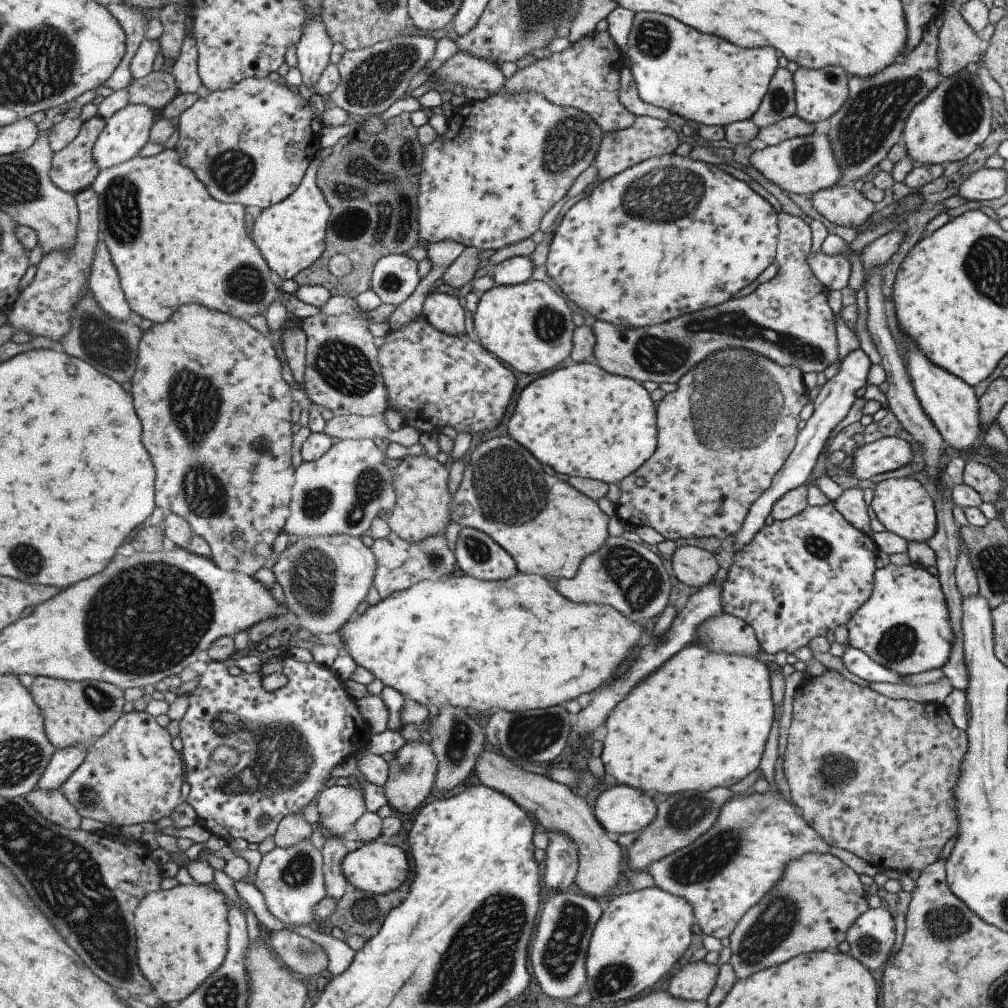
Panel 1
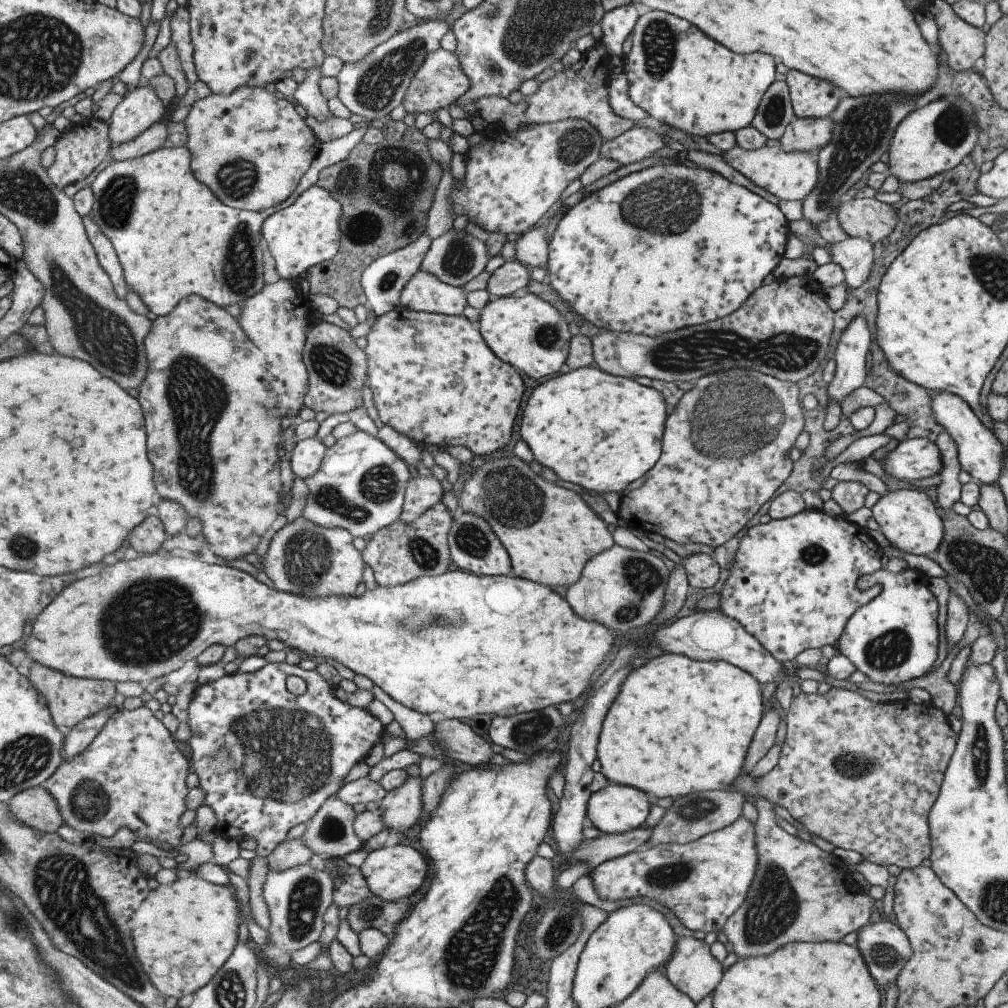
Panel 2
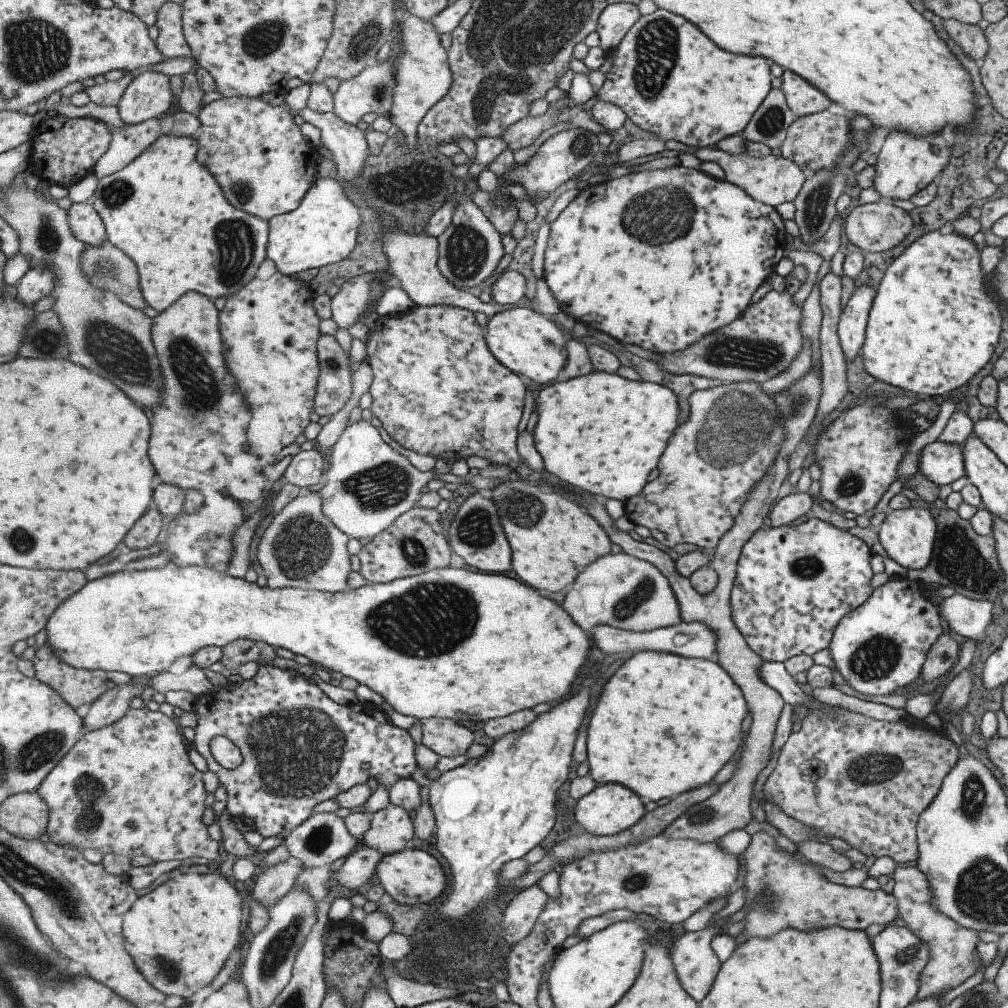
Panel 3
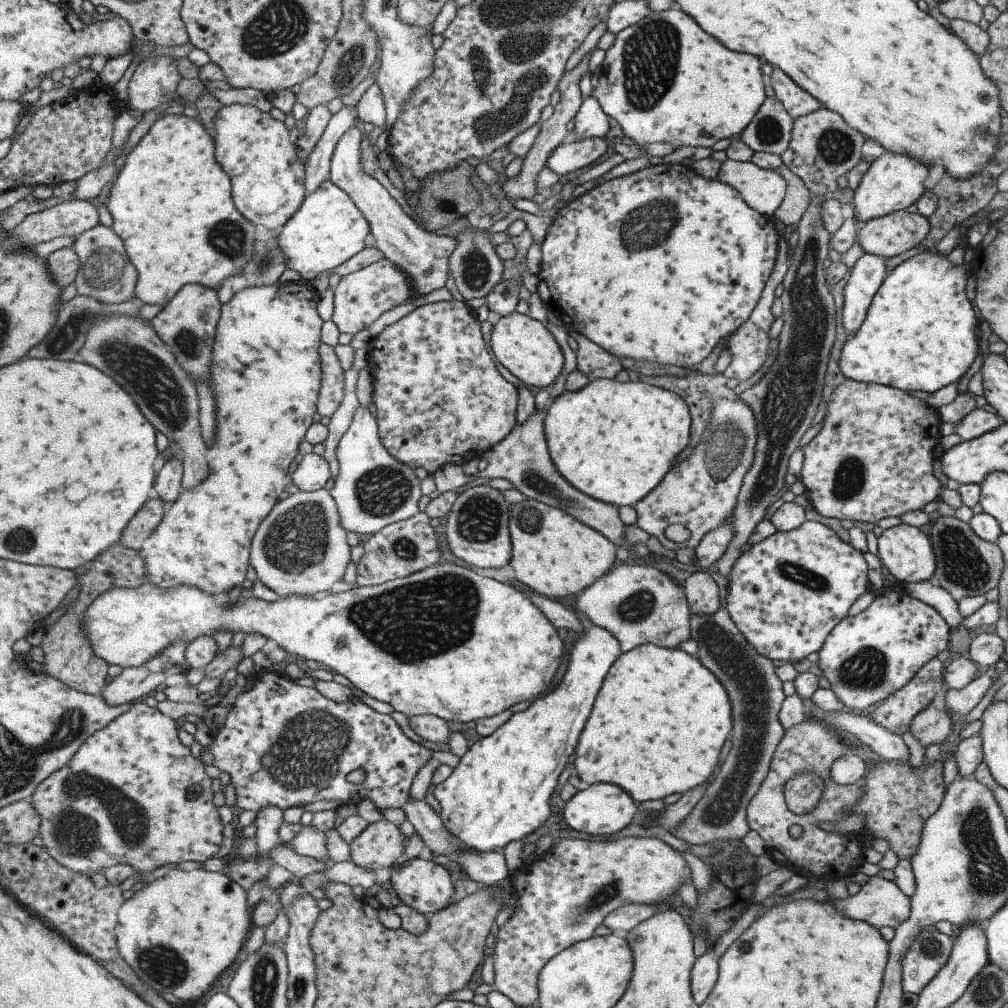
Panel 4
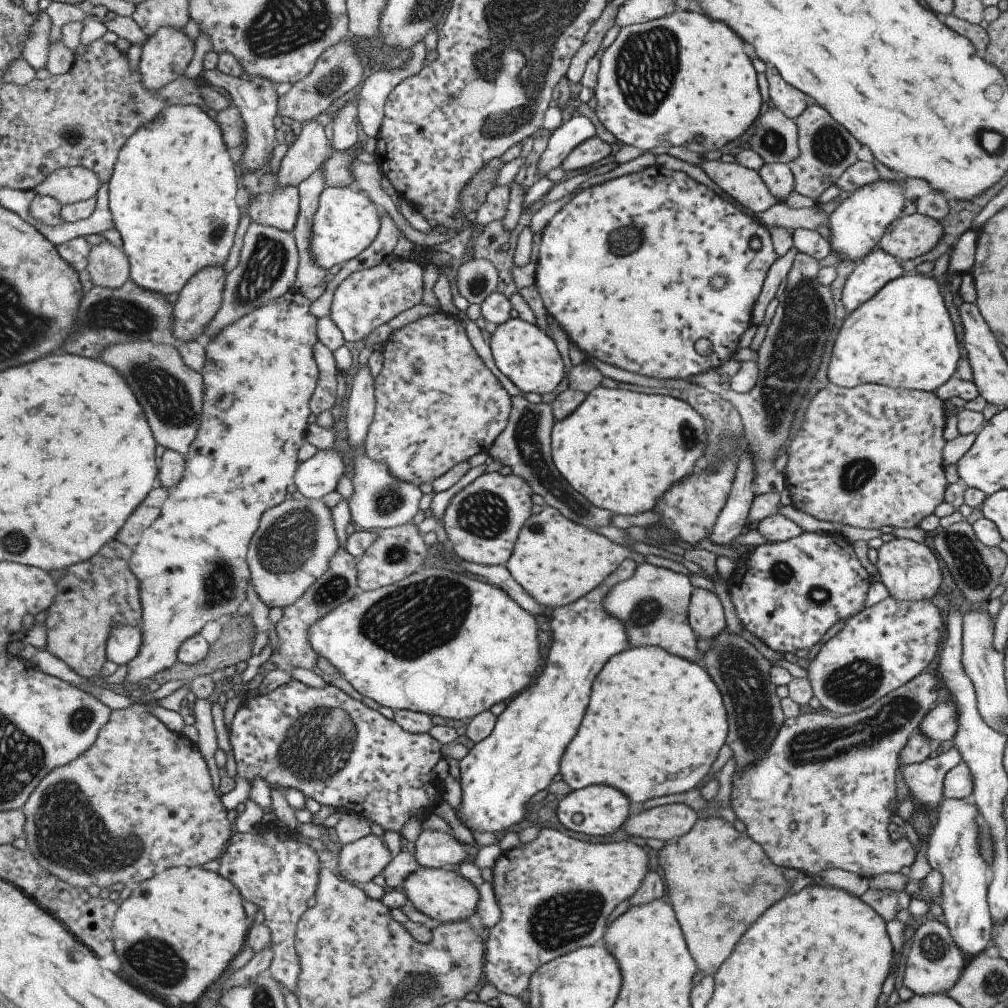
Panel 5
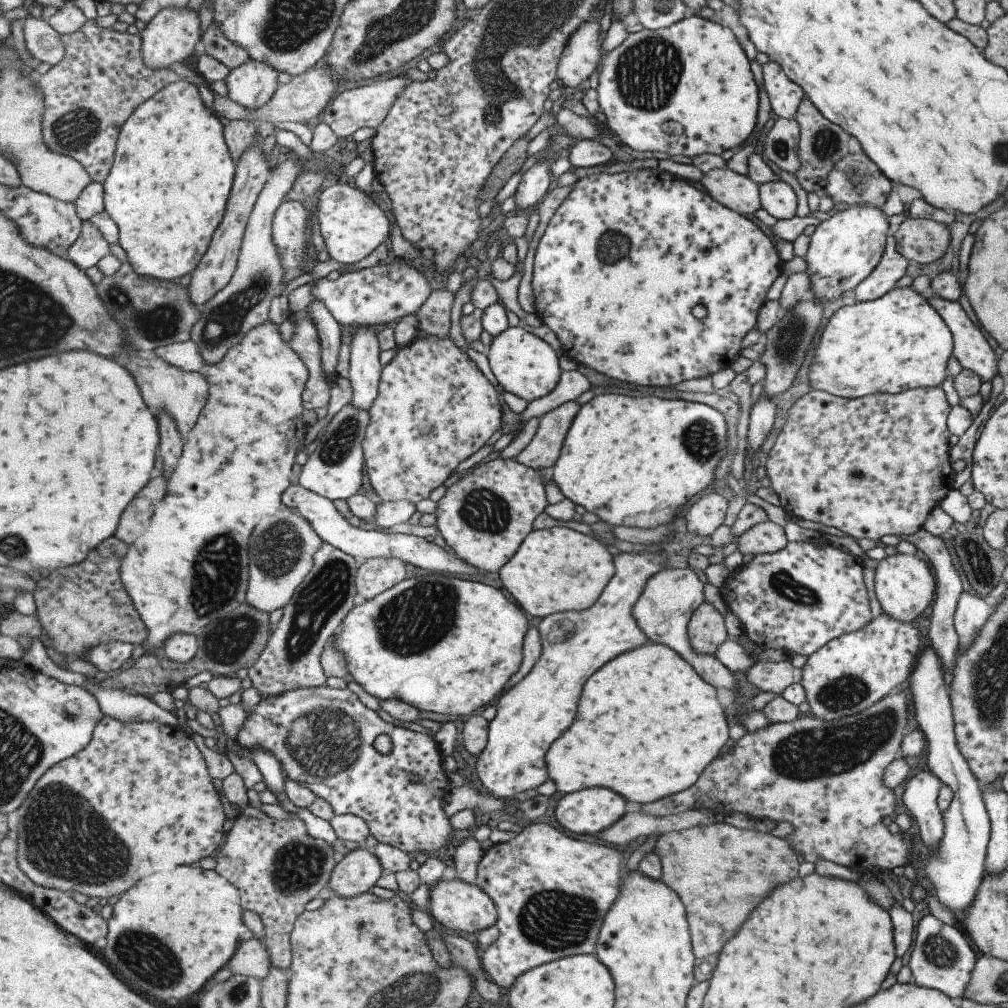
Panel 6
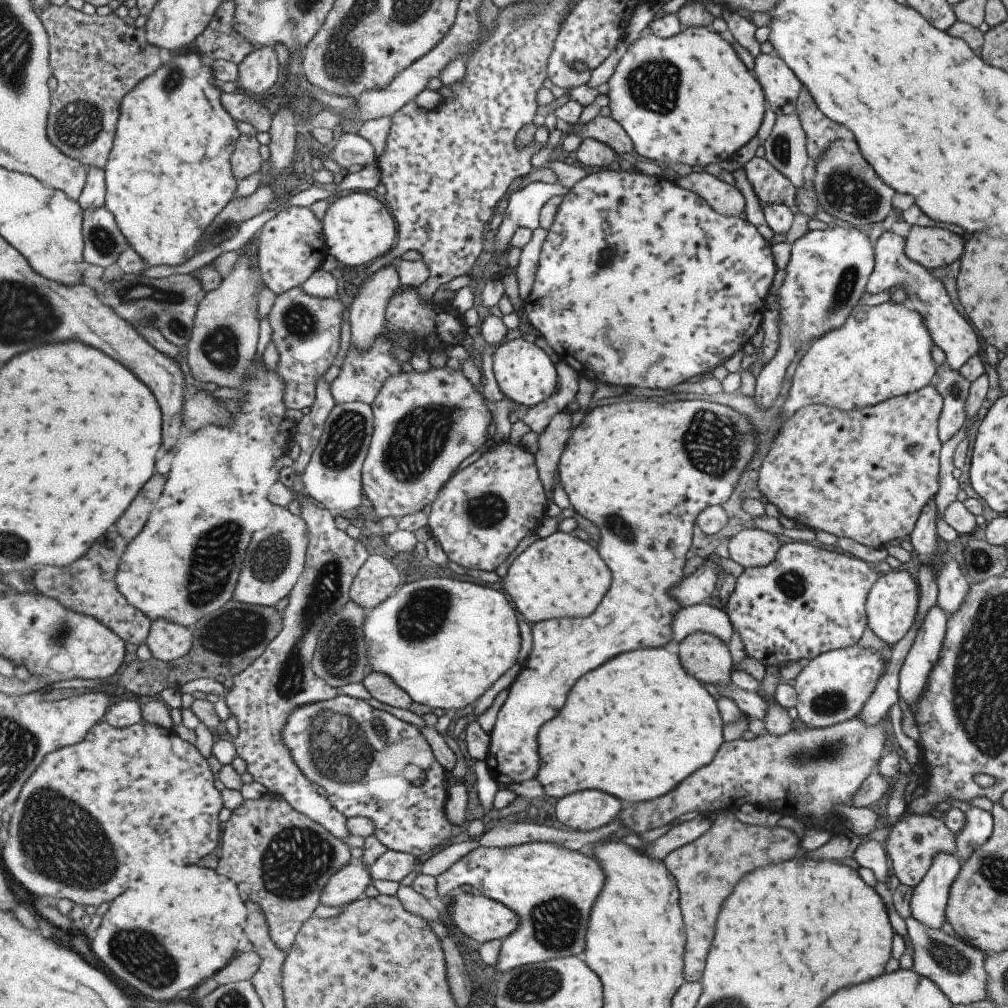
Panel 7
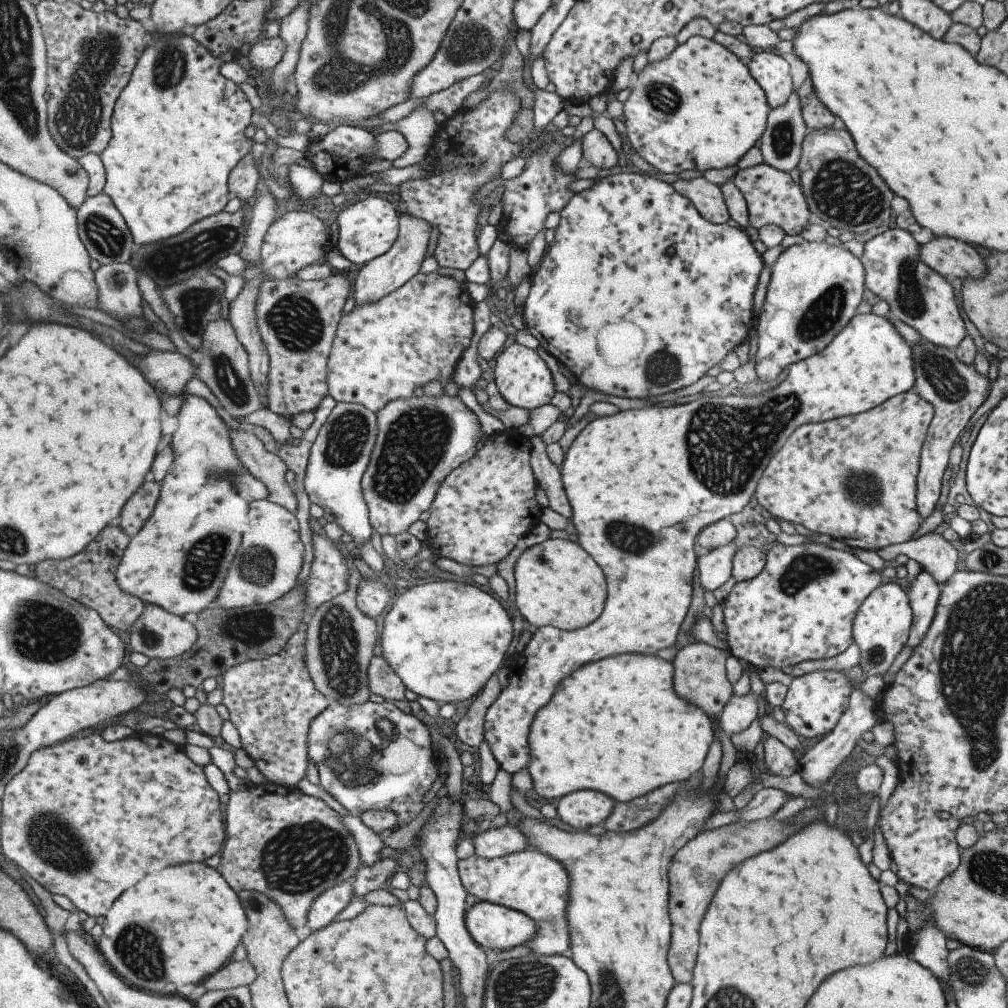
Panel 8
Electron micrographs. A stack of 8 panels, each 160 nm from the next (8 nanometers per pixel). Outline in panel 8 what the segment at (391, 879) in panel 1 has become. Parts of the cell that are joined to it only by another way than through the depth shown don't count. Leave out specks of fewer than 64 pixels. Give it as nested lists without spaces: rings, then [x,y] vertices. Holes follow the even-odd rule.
[[[485,901],[464,912],[464,923],[475,944],[491,950],[511,950],[528,943],[536,933],[535,923],[526,914]]]

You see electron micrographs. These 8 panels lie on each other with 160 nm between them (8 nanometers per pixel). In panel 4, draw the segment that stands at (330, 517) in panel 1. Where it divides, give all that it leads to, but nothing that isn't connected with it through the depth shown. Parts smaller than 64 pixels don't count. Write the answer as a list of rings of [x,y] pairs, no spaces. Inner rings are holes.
[[[358,406],[335,449],[338,462],[336,479],[328,486],[335,502],[340,525],[360,539],[375,534],[386,524],[411,518],[418,512],[419,480],[411,467],[395,460],[379,440],[374,417],[367,407]]]

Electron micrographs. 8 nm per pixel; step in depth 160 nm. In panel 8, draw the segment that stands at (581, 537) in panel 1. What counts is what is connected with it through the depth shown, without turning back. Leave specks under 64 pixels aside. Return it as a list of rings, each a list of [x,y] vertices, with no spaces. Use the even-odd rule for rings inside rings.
[[[546,539],[527,547],[514,565],[516,610],[531,626],[552,626],[574,631],[591,624],[604,607],[606,582],[599,566],[576,543],[568,539]]]

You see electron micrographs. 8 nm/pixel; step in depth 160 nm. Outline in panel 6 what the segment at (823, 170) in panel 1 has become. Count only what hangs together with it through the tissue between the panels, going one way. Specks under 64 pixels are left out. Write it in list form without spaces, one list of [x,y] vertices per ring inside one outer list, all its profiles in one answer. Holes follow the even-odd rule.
[[[727,168],[713,169],[704,172],[698,181],[715,202],[737,214],[753,214],[760,208],[758,185],[747,176]]]

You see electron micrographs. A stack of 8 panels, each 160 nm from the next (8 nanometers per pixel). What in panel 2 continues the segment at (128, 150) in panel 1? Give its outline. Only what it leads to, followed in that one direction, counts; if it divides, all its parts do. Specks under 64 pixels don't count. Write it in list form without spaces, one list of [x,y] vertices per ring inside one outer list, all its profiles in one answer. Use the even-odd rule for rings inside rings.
[[[141,83],[115,106],[107,122],[107,138],[111,146],[121,146],[134,141],[159,122],[165,112],[165,104],[155,92]]]

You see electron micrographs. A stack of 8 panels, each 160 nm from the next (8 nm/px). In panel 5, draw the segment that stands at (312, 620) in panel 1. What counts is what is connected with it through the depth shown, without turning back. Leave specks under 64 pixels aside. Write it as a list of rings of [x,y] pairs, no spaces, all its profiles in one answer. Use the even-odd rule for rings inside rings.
[[[289,499],[268,508],[259,517],[246,550],[246,563],[255,594],[269,610],[275,606],[282,609],[295,602],[320,574],[326,572],[338,544],[331,511],[321,499]]]

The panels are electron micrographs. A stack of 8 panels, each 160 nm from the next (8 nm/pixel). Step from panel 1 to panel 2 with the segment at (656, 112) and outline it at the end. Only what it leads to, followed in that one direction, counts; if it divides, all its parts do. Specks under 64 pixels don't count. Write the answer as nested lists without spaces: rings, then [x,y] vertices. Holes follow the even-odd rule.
[[[620,69],[613,70],[607,85],[607,96],[609,96],[609,106],[613,110],[615,116],[637,122],[637,120],[645,120],[649,116],[645,110],[641,110],[639,106],[635,106],[627,94],[627,78],[625,72]]]

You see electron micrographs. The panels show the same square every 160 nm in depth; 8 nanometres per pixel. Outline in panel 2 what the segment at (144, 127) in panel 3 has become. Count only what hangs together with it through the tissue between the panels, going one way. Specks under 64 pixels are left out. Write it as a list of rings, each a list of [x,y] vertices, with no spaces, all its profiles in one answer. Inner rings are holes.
[[[161,122],[155,123],[134,141],[125,142],[121,146],[111,146],[108,157],[115,163],[116,161],[132,160],[162,148],[167,136],[166,127]]]

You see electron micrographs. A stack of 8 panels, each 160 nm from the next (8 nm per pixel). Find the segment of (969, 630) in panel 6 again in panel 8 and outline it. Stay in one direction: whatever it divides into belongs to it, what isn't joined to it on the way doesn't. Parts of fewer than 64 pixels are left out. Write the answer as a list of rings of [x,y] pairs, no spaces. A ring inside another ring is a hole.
[[[940,528],[921,534],[916,539],[886,546],[876,550],[876,553],[886,564],[893,563],[897,554],[917,561],[920,568],[925,569],[939,586],[956,571],[957,551],[941,536]]]

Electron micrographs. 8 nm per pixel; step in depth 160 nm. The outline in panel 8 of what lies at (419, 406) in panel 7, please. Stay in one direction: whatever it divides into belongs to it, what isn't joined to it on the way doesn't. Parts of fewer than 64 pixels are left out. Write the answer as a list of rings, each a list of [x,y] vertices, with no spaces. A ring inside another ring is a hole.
[[[442,394],[439,398],[421,398],[389,401],[376,413],[378,431],[374,440],[370,459],[360,478],[362,497],[368,510],[370,527],[380,534],[395,535],[404,533],[410,524],[419,521],[419,514],[431,506],[435,491],[440,482],[459,464],[475,454],[475,444],[482,435],[477,418],[459,400]]]

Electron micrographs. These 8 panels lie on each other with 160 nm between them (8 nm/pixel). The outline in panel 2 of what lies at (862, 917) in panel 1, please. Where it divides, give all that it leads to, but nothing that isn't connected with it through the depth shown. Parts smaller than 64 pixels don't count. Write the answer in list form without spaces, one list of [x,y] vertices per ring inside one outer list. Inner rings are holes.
[[[887,920],[865,922],[859,926],[855,948],[879,988],[895,981],[901,966],[911,956],[911,946],[905,934]]]

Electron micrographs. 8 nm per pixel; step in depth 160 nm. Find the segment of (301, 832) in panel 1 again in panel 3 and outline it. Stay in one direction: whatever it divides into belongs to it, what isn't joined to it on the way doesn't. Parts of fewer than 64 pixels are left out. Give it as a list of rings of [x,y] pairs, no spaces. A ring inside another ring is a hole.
[[[290,857],[267,869],[259,869],[257,880],[251,890],[252,900],[269,909],[291,890],[294,878],[303,866],[299,860]]]

